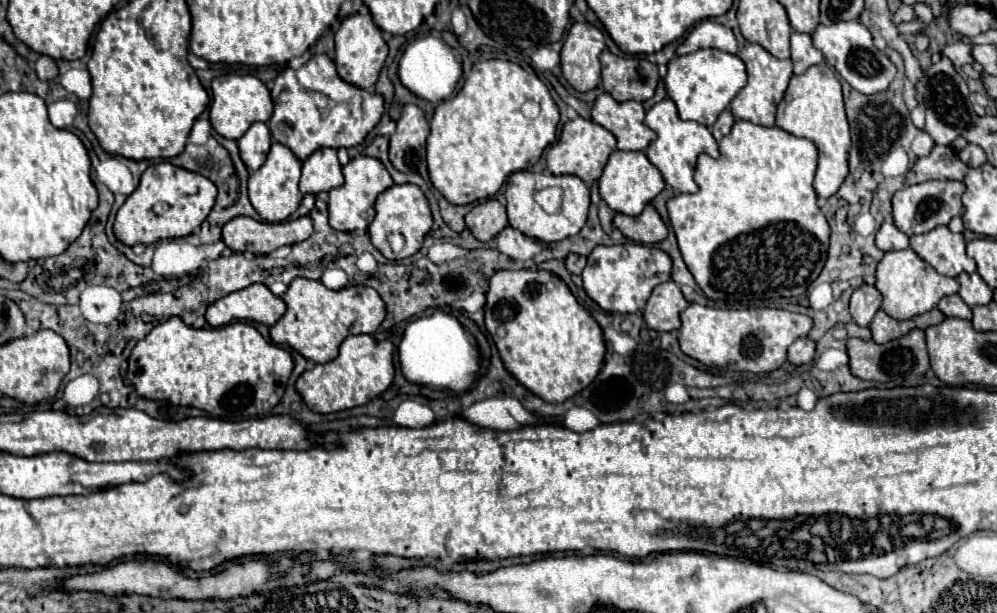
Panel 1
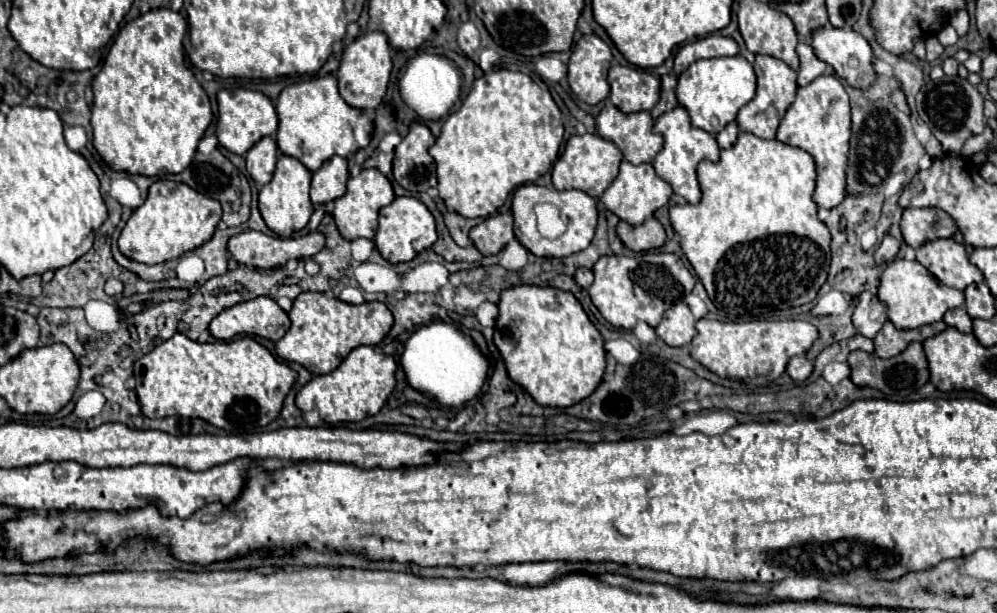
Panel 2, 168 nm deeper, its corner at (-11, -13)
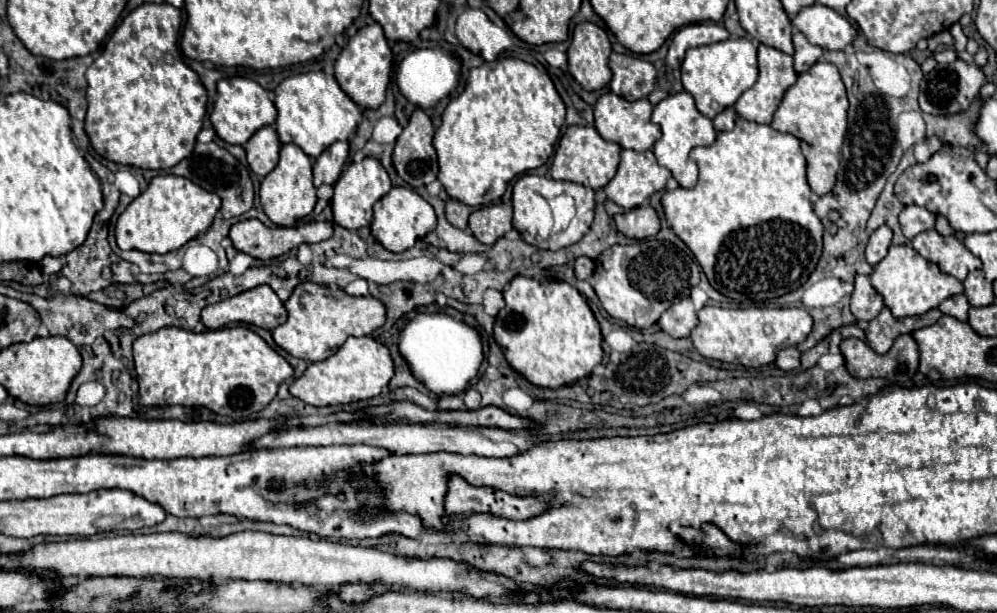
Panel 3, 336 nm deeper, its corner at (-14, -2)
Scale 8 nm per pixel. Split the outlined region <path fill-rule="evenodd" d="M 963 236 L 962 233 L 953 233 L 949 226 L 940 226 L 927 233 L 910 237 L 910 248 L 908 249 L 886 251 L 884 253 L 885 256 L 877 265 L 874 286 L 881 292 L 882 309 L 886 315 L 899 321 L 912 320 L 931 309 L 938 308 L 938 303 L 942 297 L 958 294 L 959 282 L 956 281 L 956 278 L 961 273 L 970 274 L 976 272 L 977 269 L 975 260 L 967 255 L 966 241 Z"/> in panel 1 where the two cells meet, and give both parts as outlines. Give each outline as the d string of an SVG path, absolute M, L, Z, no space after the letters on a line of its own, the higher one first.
M940 226L927 233L910 237L910 249L927 261L937 273L957 278L961 273L974 273L975 260L966 252L962 233L953 233L949 226Z
M902 249L886 251L876 270L877 287L882 295L882 309L893 319L912 320L931 309L938 308L942 297L958 294L959 282L954 277L941 275L913 251Z

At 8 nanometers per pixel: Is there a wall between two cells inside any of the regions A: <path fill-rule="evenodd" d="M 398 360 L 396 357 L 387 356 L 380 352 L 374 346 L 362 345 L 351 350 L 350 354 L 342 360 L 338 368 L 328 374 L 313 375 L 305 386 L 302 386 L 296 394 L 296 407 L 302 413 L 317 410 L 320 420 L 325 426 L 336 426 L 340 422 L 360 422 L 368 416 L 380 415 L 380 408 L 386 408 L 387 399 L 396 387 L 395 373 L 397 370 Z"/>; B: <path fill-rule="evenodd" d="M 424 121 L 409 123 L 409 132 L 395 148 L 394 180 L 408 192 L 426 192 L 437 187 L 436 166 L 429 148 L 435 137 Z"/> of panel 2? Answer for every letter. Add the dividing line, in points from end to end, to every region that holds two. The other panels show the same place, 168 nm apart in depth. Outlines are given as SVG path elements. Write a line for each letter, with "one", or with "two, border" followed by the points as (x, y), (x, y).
A: one
B: one

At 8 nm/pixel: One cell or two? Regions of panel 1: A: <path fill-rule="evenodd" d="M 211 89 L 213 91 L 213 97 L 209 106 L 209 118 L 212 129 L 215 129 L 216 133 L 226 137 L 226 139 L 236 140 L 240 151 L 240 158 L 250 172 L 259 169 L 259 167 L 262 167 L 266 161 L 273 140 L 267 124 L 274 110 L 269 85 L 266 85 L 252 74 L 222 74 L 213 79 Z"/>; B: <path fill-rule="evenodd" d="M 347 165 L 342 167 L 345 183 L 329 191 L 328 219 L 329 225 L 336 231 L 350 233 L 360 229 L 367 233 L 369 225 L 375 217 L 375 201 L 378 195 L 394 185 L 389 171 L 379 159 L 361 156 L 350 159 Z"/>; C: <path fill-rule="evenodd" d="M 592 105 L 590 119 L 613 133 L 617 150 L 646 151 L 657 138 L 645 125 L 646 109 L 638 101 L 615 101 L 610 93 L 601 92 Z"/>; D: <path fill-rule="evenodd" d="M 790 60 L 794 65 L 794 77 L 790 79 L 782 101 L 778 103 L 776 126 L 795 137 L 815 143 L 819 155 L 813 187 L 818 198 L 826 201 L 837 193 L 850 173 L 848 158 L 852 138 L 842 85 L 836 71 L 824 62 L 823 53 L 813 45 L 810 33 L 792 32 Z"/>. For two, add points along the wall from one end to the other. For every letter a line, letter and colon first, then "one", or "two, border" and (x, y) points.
A: two, border (266, 123), (255, 121), (236, 140)
B: one
C: one
D: two, border (823, 62), (813, 64), (801, 74), (794, 75)

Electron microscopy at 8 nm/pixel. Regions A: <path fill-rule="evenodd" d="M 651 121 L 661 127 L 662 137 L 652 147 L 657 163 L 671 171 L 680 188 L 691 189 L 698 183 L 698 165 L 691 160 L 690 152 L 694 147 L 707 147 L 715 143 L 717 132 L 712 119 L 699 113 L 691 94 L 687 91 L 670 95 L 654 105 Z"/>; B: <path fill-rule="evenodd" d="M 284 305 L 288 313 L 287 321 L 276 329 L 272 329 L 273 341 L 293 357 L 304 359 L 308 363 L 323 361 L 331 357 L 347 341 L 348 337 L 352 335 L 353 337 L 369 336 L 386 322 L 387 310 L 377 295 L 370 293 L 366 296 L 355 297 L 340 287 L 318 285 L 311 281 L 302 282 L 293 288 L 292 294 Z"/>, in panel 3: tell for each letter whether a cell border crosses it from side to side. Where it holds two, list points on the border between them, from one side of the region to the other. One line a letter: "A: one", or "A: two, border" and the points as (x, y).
A: one
B: one

